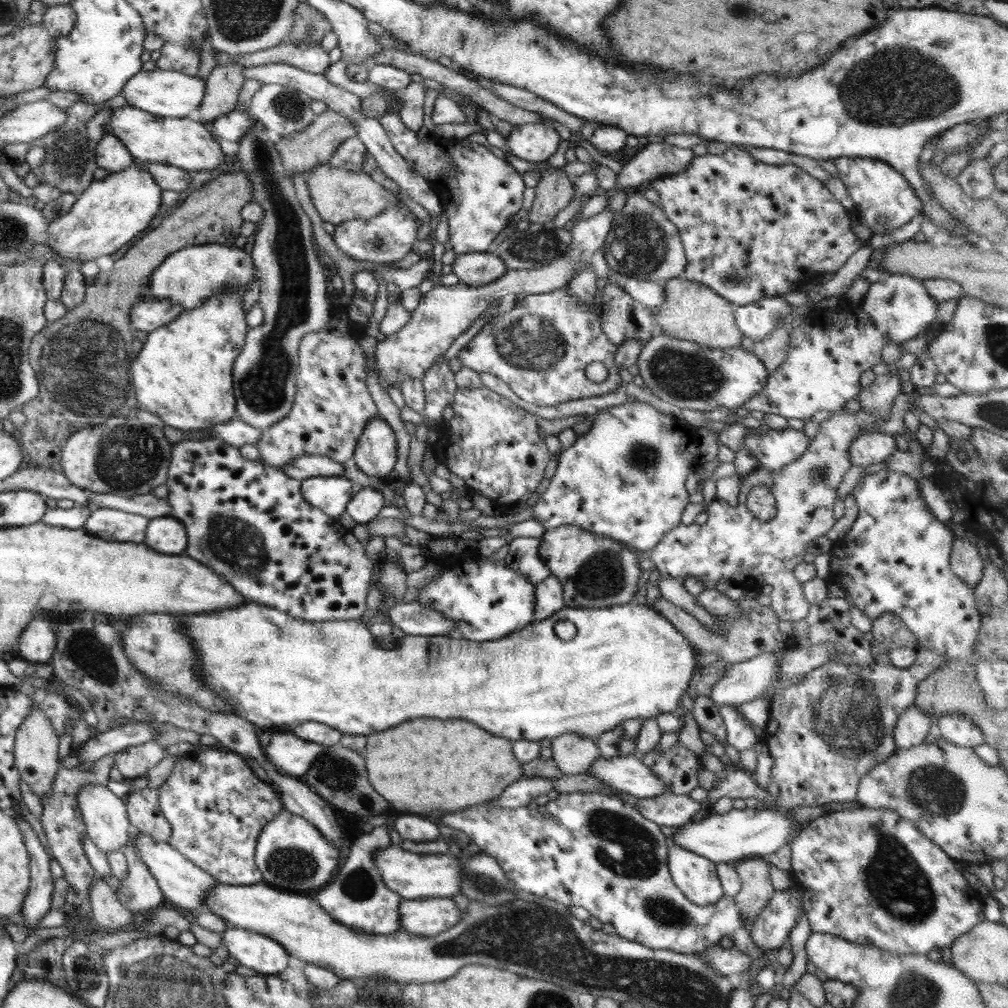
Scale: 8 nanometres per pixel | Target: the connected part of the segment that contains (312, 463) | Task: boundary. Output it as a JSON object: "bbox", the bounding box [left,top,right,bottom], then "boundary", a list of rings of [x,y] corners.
{"bbox":[282,454,346,482],"boundary":[[[305,454],[285,464],[282,472],[300,482],[314,476],[340,476],[346,478],[344,463],[336,462],[327,456]]]}

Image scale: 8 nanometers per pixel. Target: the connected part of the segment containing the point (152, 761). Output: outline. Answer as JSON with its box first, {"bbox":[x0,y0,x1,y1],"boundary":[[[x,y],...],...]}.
{"bbox":[115,741,168,778],"boundary":[[[155,741],[124,748],[115,754],[115,767],[124,778],[144,777],[150,768],[156,766],[168,754]]]}

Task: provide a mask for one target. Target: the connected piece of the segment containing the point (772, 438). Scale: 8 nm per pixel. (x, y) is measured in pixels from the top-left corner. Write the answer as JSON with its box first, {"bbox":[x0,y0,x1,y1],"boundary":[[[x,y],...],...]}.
{"bbox":[741,428,810,470],"boundary":[[[788,428],[779,431],[769,430],[760,435],[746,435],[742,438],[741,444],[756,456],[756,468],[780,470],[785,464],[790,464],[802,456],[810,441],[803,430]]]}

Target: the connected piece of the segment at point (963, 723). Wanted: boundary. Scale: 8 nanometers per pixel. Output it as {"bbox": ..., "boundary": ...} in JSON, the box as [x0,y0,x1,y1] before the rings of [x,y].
{"bbox":[937,715,984,748],"boundary":[[[956,715],[942,716],[938,720],[937,726],[940,731],[940,737],[952,744],[966,748],[974,748],[984,744],[984,736],[980,728],[972,724],[968,718]]]}

